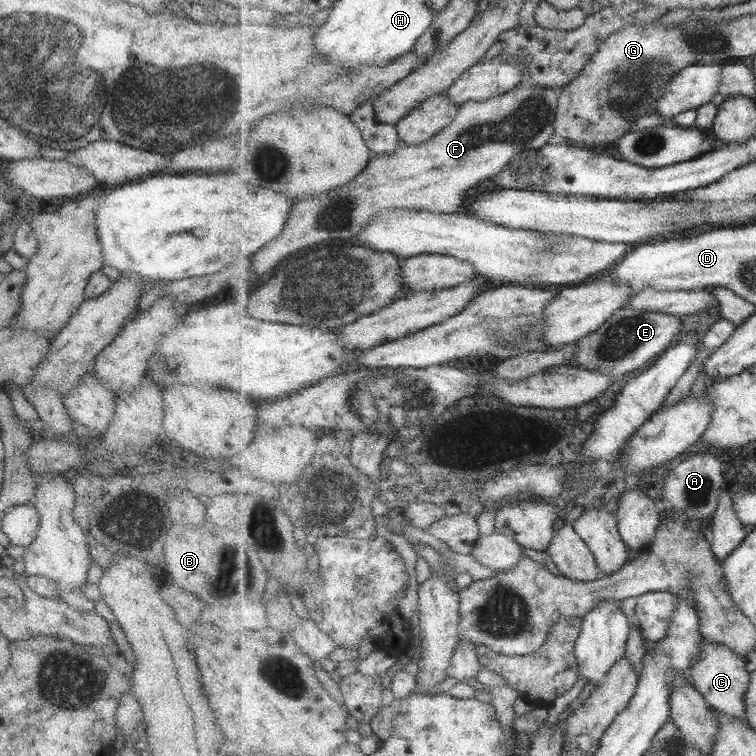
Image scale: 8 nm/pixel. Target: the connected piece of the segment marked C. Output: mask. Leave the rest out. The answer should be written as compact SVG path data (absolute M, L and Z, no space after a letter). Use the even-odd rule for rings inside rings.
M705 641L700 646L700 655L697 655L696 665L692 668L692 682L713 709L729 716L739 717L748 724L744 698L749 683L752 682L752 676L750 672L747 672L745 666L747 666L745 658L737 654L731 647L726 644L707 643Z

